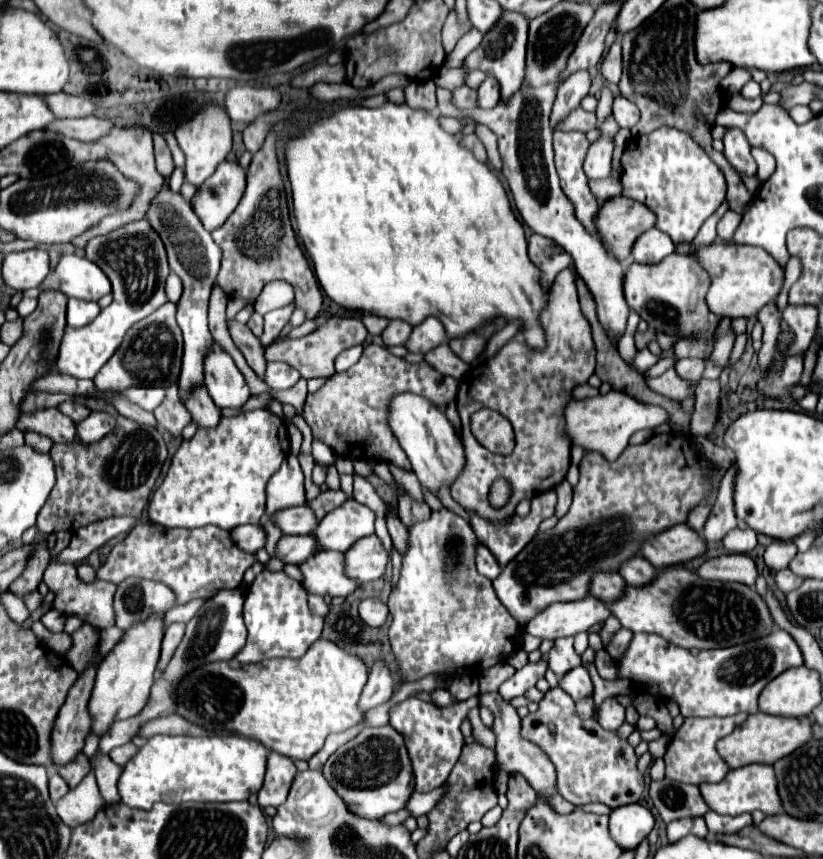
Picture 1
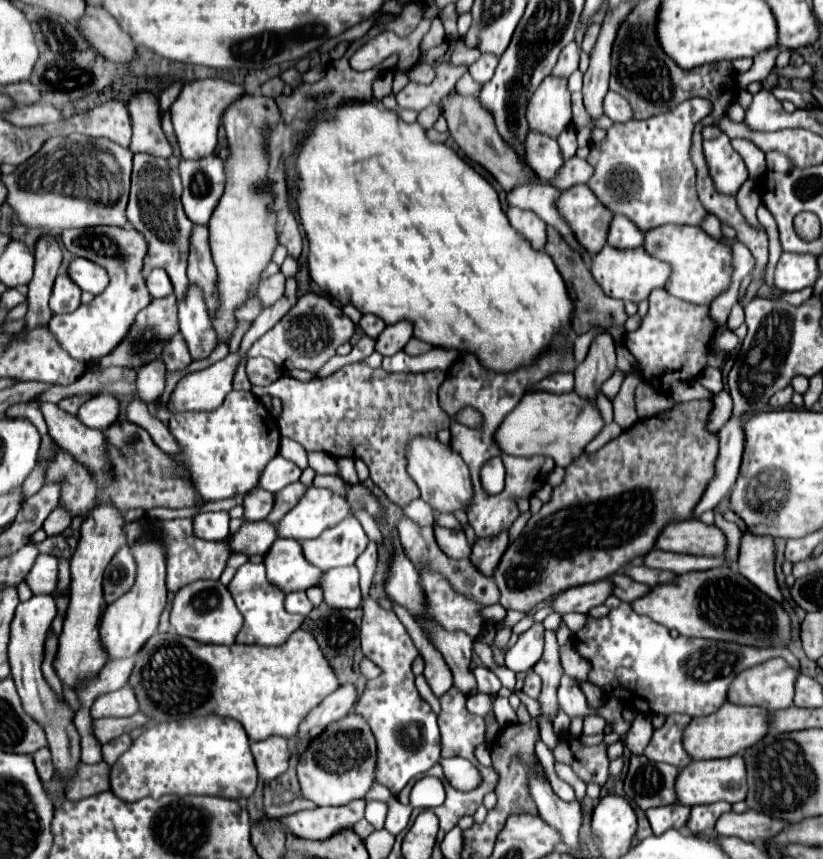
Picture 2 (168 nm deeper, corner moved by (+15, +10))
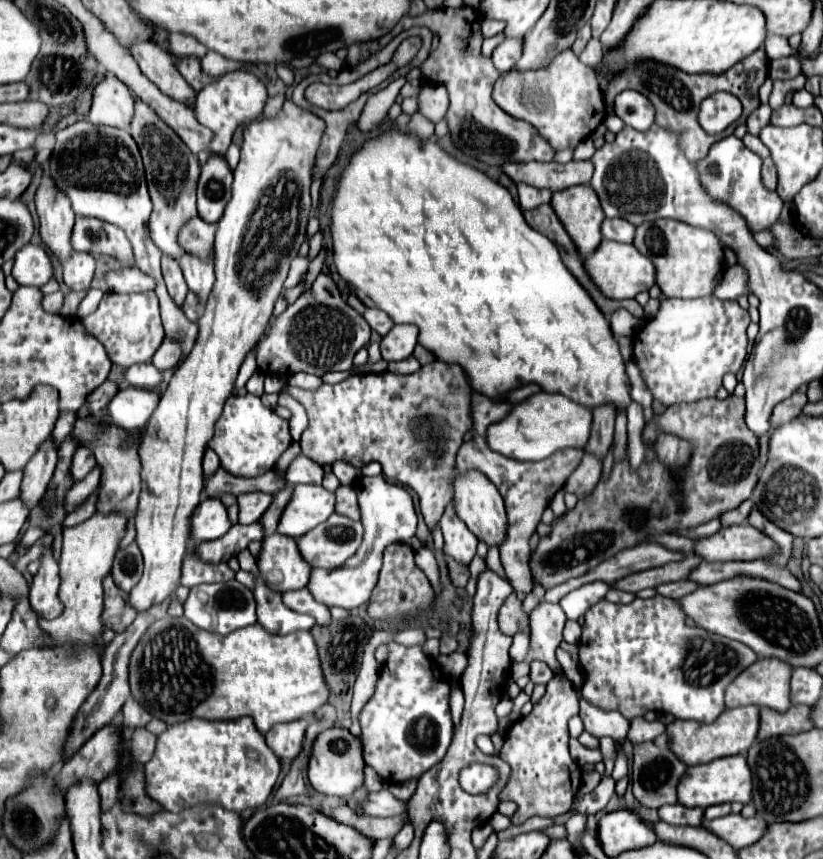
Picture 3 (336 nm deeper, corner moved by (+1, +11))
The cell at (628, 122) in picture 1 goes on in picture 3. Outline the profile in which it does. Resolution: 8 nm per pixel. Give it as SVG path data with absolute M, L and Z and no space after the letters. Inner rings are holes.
M634 89L616 95L616 115L634 129L648 129L654 123L654 105L650 99Z

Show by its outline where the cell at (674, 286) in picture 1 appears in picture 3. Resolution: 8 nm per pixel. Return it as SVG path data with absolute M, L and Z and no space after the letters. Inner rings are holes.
M602 239L598 249L590 257L586 257L584 269L590 275L590 279L594 281L594 285L598 285L598 289L608 299L622 301L622 299L628 299L628 297L636 297L636 293L646 291L654 285L654 265L652 265L652 261L648 257L644 257L642 253L638 253L634 245L624 245L624 243L618 243L618 241Z

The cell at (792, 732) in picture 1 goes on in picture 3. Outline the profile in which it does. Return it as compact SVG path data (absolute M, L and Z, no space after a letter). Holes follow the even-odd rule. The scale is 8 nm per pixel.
M748 705L748 707L722 711L714 723L678 721L676 719L674 723L670 723L666 727L666 735L672 739L670 751L674 751L676 757L680 761L684 761L688 767L708 763L708 761L718 759L718 757L746 753L750 749L750 745L754 743L756 733L758 733L758 715L760 715L760 709L756 705Z

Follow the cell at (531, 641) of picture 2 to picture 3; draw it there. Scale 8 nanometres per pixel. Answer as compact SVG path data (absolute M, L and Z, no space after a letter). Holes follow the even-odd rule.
M540 601L536 605L536 609L530 613L530 627L532 627L532 637L530 637L530 653L526 657L526 661L546 661L548 666L552 669L554 676L562 675L566 678L564 671L554 655L556 647L560 645L562 641L562 629L564 629L564 623L566 623L566 615L562 611L562 607L558 603L546 603L546 601Z

